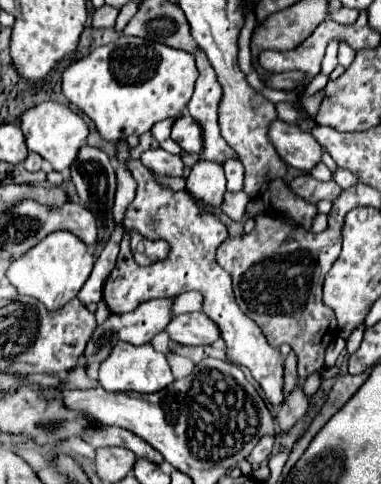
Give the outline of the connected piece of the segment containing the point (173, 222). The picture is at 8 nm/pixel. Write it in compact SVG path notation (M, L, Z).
M130 158L128 160L128 172L136 180L136 196L126 208L122 224L126 228L136 228L144 238L150 240L168 240L170 242L170 256L166 260L160 260L152 266L138 266L136 260L132 258L130 252L130 236L126 234L124 240L120 242L120 254L118 262L108 276L104 284L104 302L114 314L126 314L138 308L142 302L152 300L152 298L172 298L178 296L180 292L188 290L198 290L204 296L202 310L206 316L210 316L222 332L222 338L226 342L226 356L232 364L246 366L254 380L262 386L266 398L270 404L280 404L284 400L282 392L282 370L284 370L284 360L278 352L278 348L272 348L262 334L260 326L252 322L236 304L234 292L232 292L232 278L226 270L222 270L214 256L216 248L228 238L226 226L212 214L204 212L196 200L184 190L184 192L174 192L168 188L162 188L156 184L154 176L150 170L140 164L140 160Z

